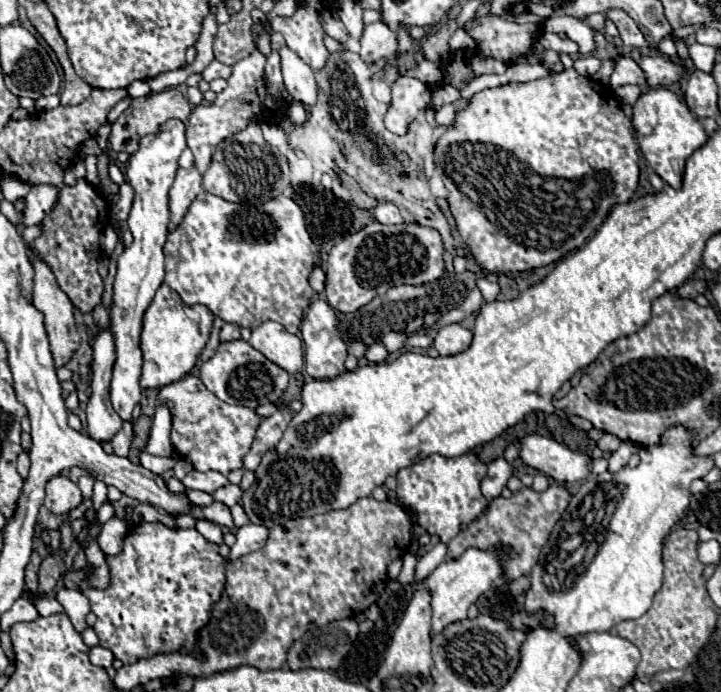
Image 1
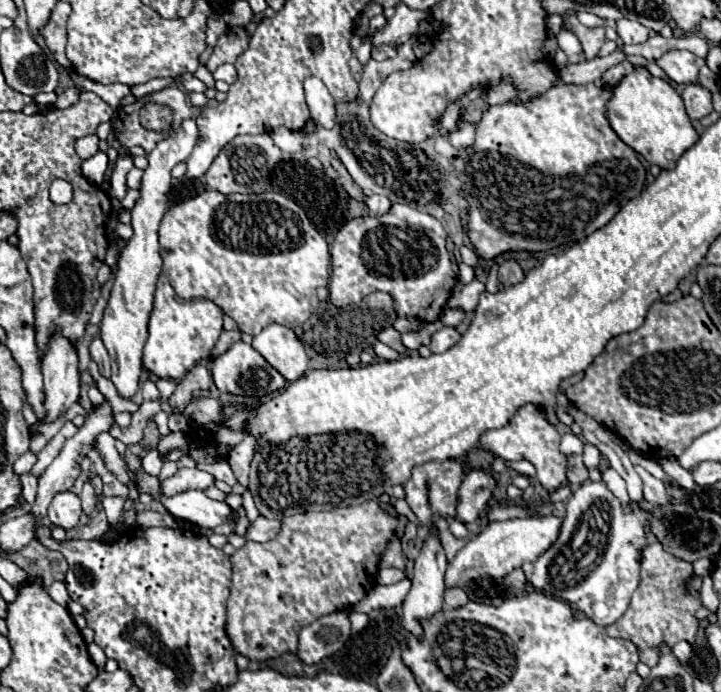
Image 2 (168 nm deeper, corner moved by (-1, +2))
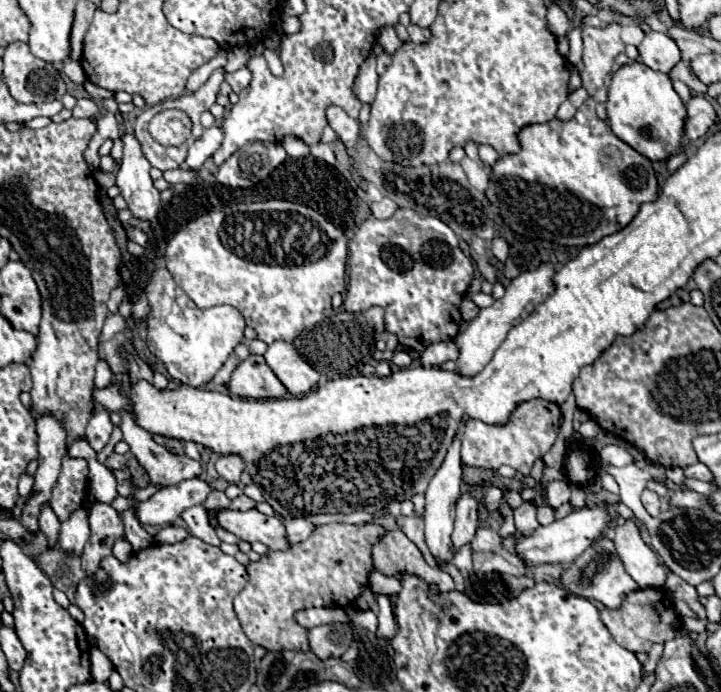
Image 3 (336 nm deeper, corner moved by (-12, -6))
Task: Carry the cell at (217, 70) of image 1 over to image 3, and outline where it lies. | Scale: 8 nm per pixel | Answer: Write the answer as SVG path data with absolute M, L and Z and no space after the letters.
M244 67L244 69L238 69L238 71L230 73L230 75L226 75L226 81L228 81L228 85L232 87L234 93L240 93L244 87L250 85L250 81L252 81L252 73L250 73L250 69Z

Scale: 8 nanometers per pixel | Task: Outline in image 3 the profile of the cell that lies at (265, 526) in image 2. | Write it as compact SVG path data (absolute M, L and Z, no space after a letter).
M302 517L286 521L284 527L288 529L288 541L292 541L292 545L308 539L308 537L312 535L312 531L316 529L316 525L312 525L310 521L306 521L306 519L302 519Z

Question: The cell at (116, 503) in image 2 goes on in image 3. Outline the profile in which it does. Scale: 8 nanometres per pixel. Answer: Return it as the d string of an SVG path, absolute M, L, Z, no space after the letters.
M120 539L120 541L114 545L112 553L114 553L114 557L116 557L120 563L126 563L126 561L130 559L130 555L132 555L132 547L128 545L126 539Z

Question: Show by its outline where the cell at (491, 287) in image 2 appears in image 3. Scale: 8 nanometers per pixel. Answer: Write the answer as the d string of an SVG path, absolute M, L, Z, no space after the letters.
M501 236L496 237L492 242L492 253L494 257L501 263L505 263L509 254L509 246L507 242Z

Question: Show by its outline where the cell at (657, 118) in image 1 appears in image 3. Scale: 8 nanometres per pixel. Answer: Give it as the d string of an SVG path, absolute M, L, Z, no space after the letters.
M638 61L618 67L610 77L606 113L612 133L650 161L660 161L680 151L686 107L666 73L654 71Z

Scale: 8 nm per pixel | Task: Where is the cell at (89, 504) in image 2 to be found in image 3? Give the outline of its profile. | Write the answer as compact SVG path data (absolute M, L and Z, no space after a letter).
M100 501L90 507L90 539L82 553L82 569L92 577L100 569L100 561L112 555L112 545L124 539L124 523L120 515Z

